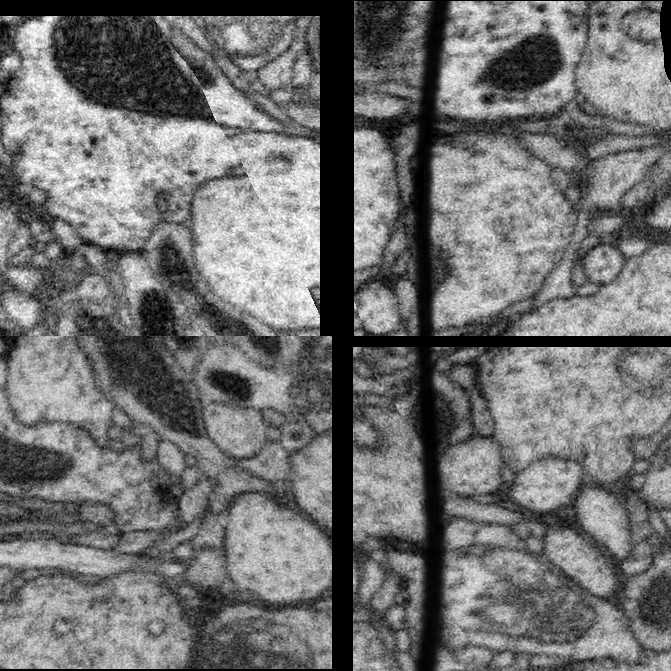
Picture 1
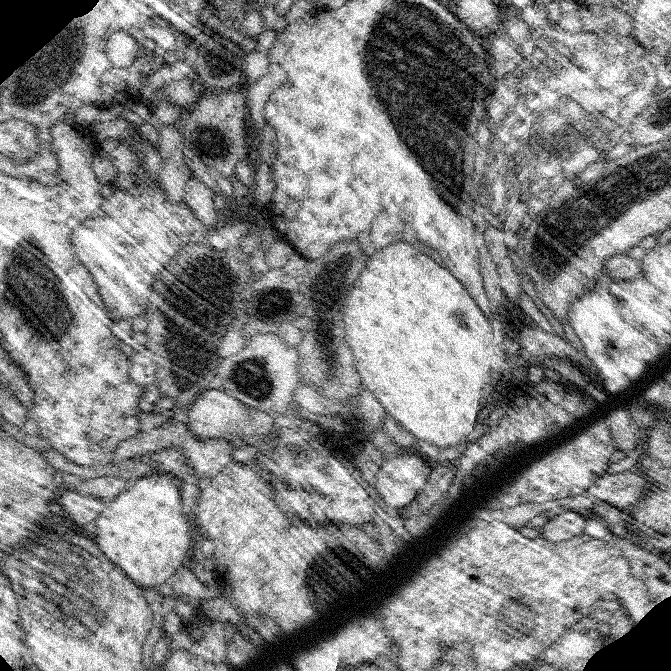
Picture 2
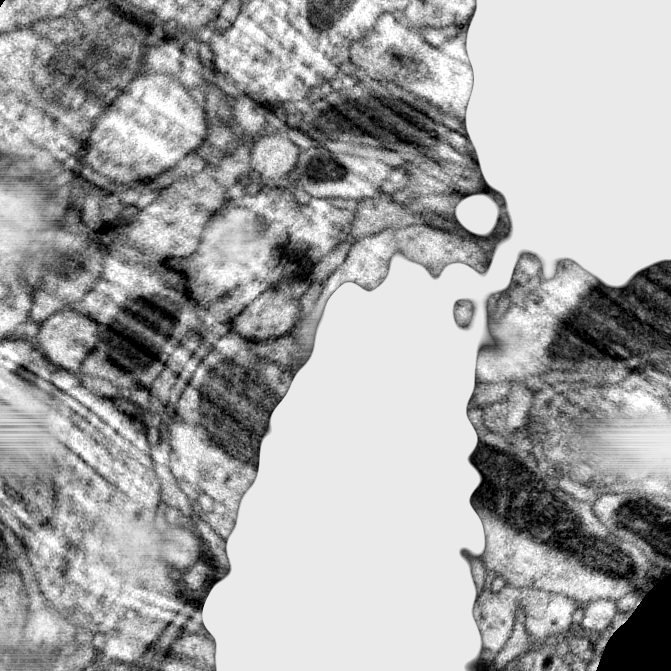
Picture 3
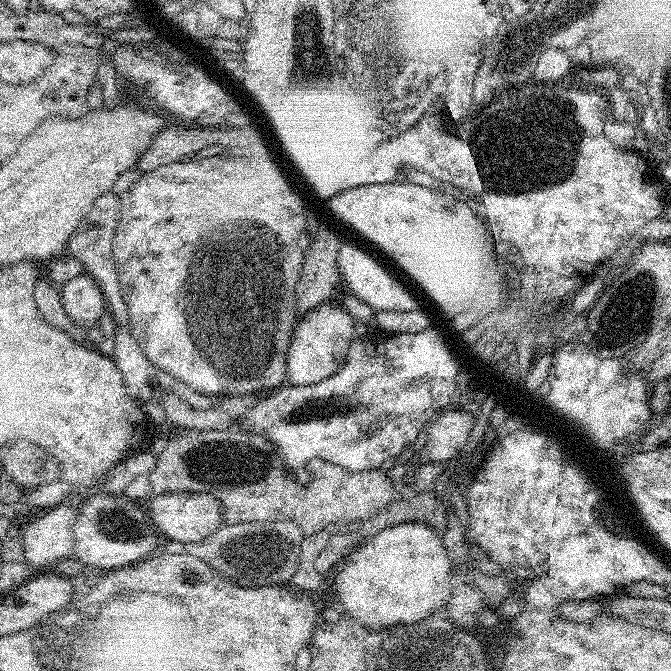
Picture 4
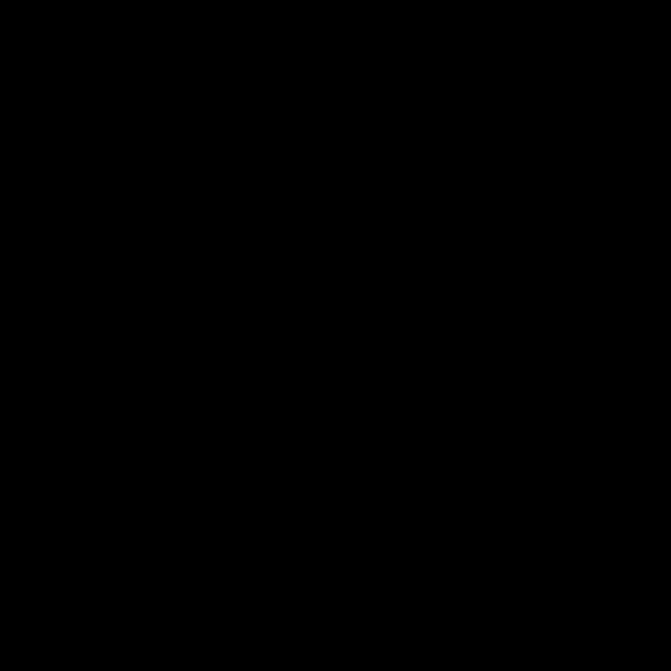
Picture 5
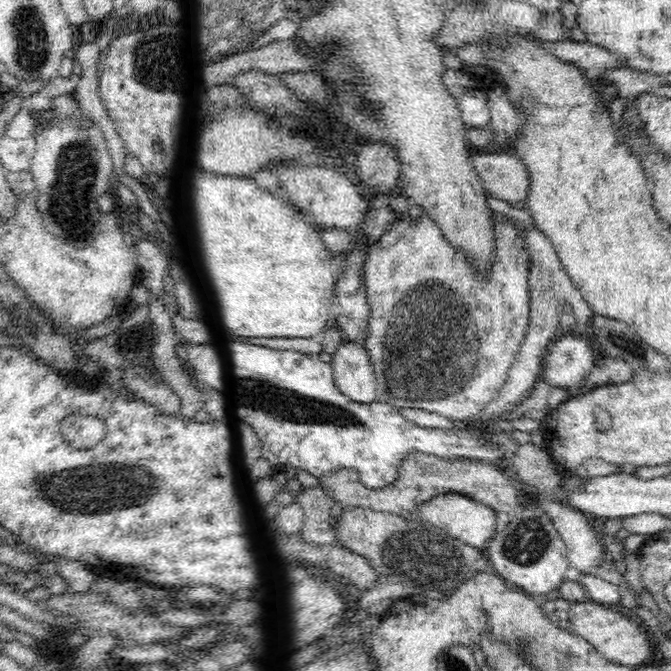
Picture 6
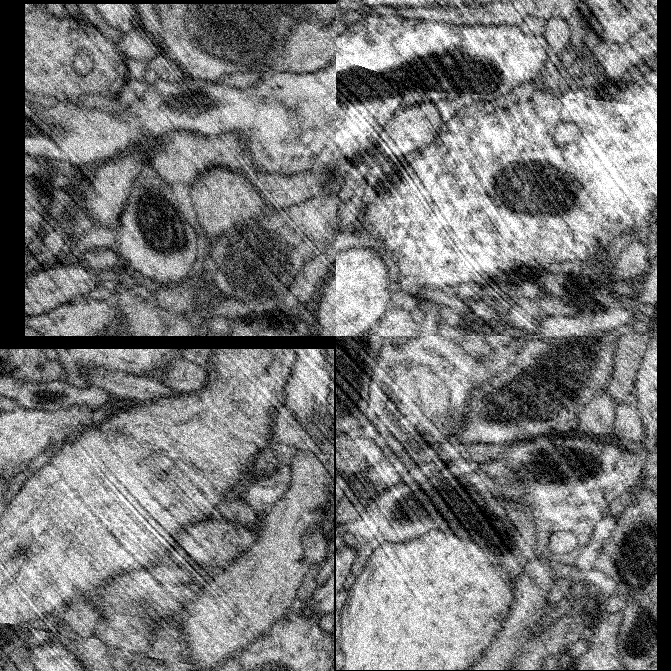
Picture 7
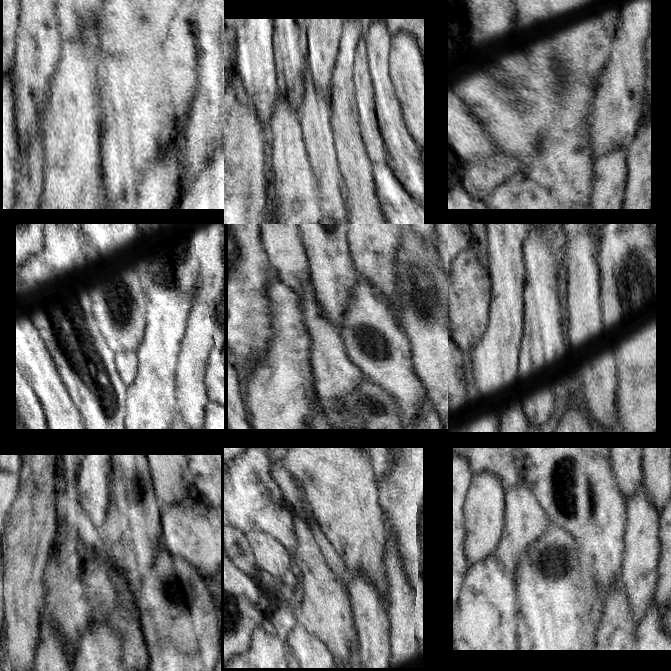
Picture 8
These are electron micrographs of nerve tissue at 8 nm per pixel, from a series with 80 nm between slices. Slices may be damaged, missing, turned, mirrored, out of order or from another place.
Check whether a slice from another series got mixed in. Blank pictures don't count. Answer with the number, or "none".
8

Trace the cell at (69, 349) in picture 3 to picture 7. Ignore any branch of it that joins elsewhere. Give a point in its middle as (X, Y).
(217, 202)

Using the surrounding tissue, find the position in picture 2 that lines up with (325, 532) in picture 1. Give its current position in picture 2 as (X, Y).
(189, 540)

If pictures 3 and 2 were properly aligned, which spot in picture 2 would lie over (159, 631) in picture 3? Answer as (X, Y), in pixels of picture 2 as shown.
(624, 557)

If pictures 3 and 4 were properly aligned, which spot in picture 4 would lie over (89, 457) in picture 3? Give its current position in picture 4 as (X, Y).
(87, 441)

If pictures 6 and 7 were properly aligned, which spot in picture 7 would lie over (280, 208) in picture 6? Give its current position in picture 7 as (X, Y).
(364, 564)

